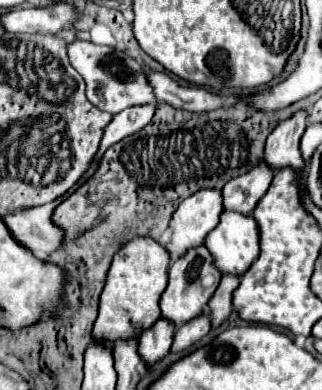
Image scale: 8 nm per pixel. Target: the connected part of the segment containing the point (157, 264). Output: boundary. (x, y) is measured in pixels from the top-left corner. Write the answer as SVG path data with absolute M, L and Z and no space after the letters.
M136 237L128 241L112 259L106 285L100 295L100 313L94 323L94 341L106 341L110 349L114 341L126 341L130 337L140 337L142 331L150 329L154 321L160 319L158 299L166 287L168 271L168 251L148 237Z

